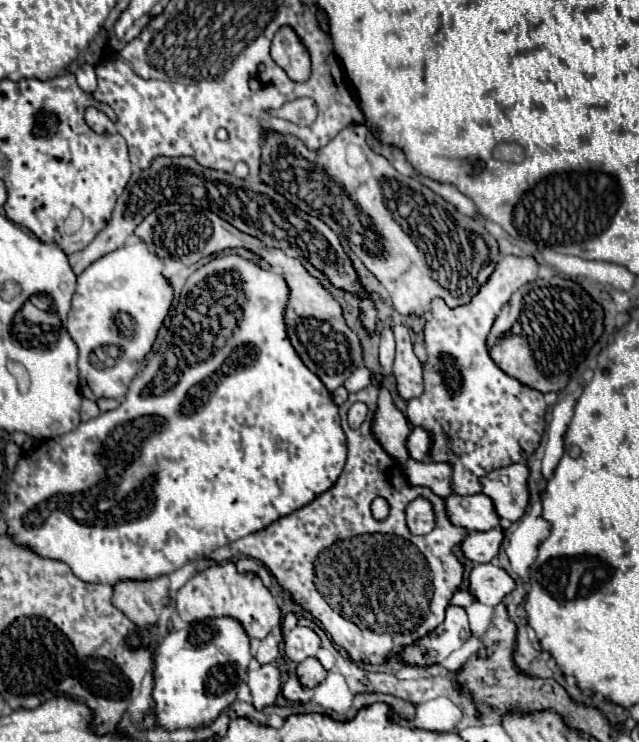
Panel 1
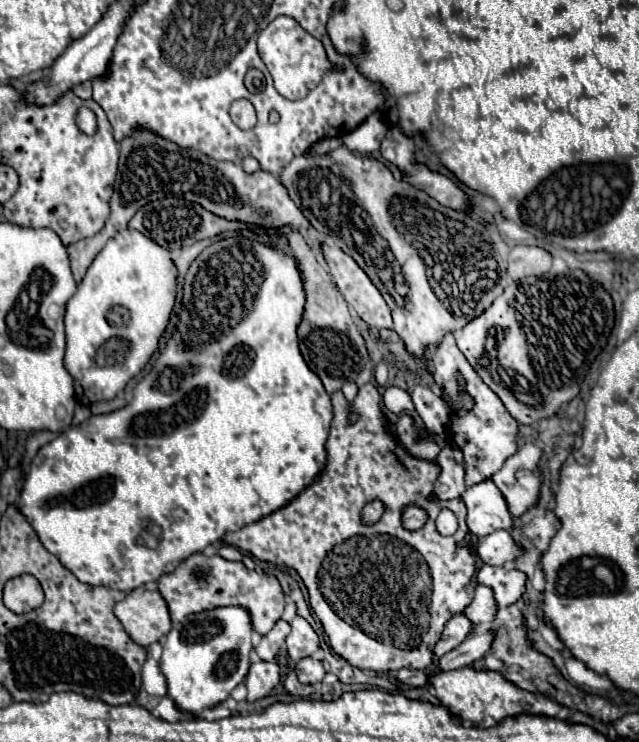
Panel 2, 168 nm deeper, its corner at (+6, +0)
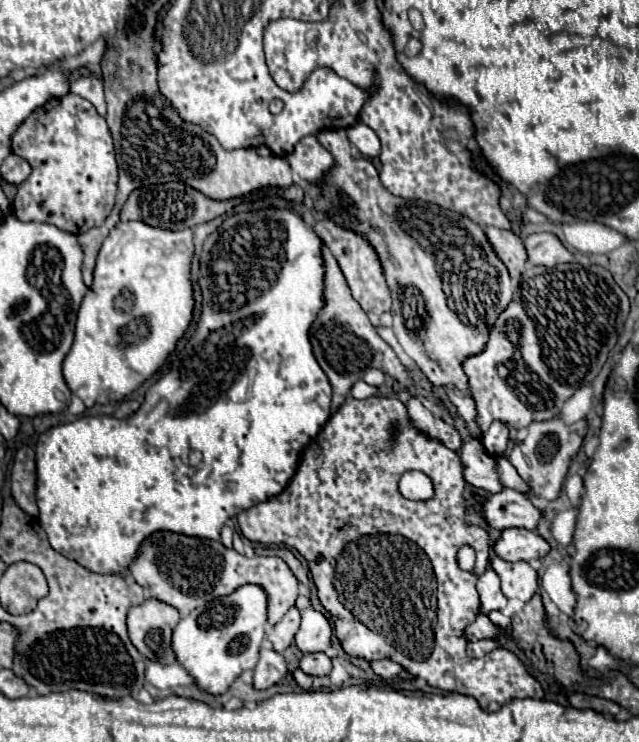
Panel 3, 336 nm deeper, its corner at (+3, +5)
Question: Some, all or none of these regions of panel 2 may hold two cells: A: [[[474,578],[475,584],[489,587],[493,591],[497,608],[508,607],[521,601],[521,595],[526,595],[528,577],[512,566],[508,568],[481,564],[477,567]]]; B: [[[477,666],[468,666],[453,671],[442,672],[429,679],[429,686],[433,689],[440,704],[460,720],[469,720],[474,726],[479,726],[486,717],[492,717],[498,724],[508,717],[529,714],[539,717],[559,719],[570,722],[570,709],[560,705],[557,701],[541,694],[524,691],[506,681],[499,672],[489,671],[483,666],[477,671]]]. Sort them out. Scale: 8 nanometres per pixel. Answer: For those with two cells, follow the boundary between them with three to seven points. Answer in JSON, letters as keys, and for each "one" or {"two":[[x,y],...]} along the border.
{"A":"one","B":"one"}

